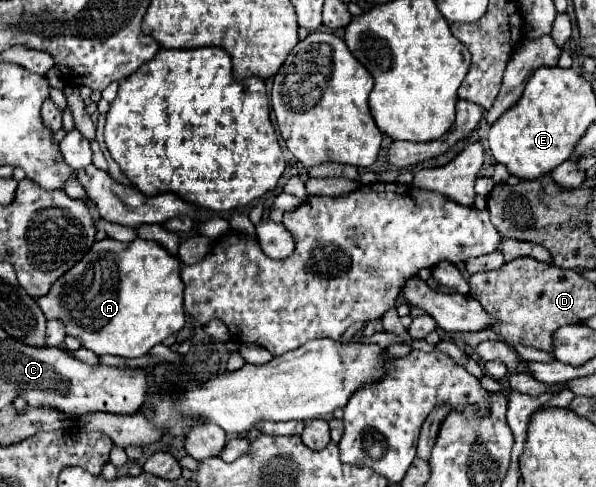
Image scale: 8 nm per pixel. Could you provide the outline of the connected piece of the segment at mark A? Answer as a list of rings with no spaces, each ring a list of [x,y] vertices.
[[[111,237],[97,241],[89,253],[69,269],[53,287],[47,297],[37,299],[41,311],[47,319],[61,319],[65,323],[67,335],[73,335],[81,345],[97,355],[121,355],[121,357],[141,357],[153,345],[163,343],[169,335],[179,333],[185,323],[183,311],[183,281],[179,275],[181,261],[171,257],[159,243],[135,239],[131,243],[121,243]]]

